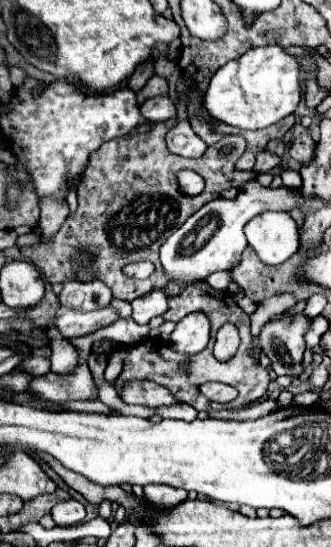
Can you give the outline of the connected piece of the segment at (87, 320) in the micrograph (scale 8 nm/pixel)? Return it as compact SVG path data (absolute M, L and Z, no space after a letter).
M112 305L96 309L96 311L74 311L74 309L64 309L58 313L56 327L66 339L72 337L82 337L88 333L94 333L100 327L108 327L118 319L118 313Z

